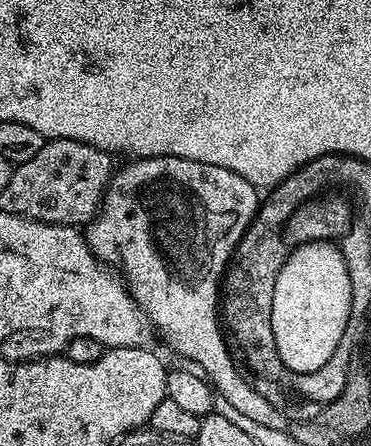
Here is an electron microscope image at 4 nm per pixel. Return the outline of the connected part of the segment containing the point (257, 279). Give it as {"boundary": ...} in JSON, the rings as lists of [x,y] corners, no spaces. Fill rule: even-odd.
{"boundary":[[[272,250],[269,254],[263,254],[263,252],[257,252],[251,256],[241,257],[239,260],[233,261],[231,265],[229,265],[223,279],[222,279],[222,303],[224,302],[224,310],[222,309],[222,318],[226,323],[227,329],[230,331],[232,329],[231,337],[234,339],[236,337],[236,342],[240,345],[240,350],[244,353],[244,358],[249,362],[250,365],[253,366],[254,369],[257,370],[260,374],[269,374],[270,377],[276,378],[279,374],[282,374],[282,367],[280,364],[280,357],[278,356],[278,352],[276,351],[276,345],[274,344],[274,328],[270,324],[270,312],[272,311],[272,305],[274,304],[274,280],[278,280],[278,272],[280,271],[280,265],[284,263],[284,259],[286,257],[285,251],[280,250]]]}

